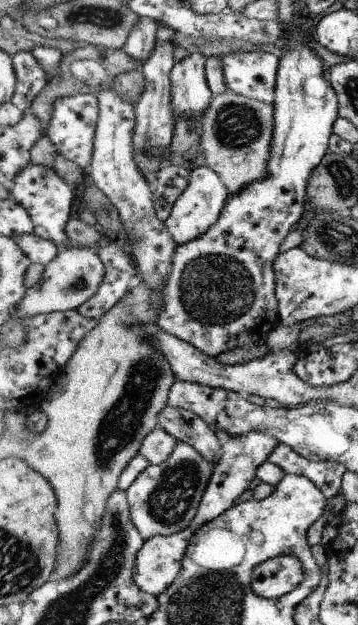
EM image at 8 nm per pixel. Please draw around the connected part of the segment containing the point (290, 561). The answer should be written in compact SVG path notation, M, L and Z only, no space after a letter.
M277 556L259 564L252 573L251 591L263 600L277 600L292 592L304 579L295 556Z

